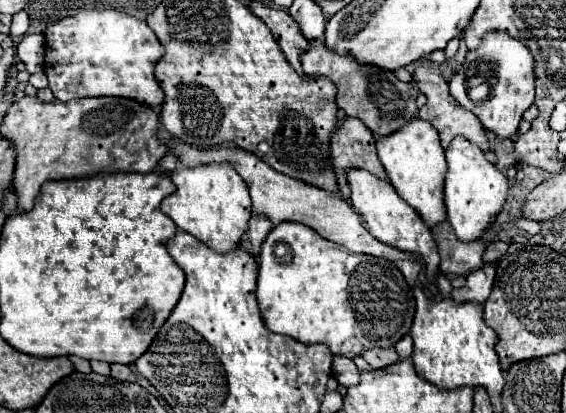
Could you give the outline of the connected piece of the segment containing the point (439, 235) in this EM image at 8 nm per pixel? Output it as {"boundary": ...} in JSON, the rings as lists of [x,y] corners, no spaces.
{"boundary":[[[441,221],[433,227],[433,237],[437,241],[441,255],[441,265],[439,265],[441,273],[469,275],[471,271],[483,267],[483,253],[491,243],[491,239],[477,239],[471,243],[463,243],[455,237],[447,221]]]}

